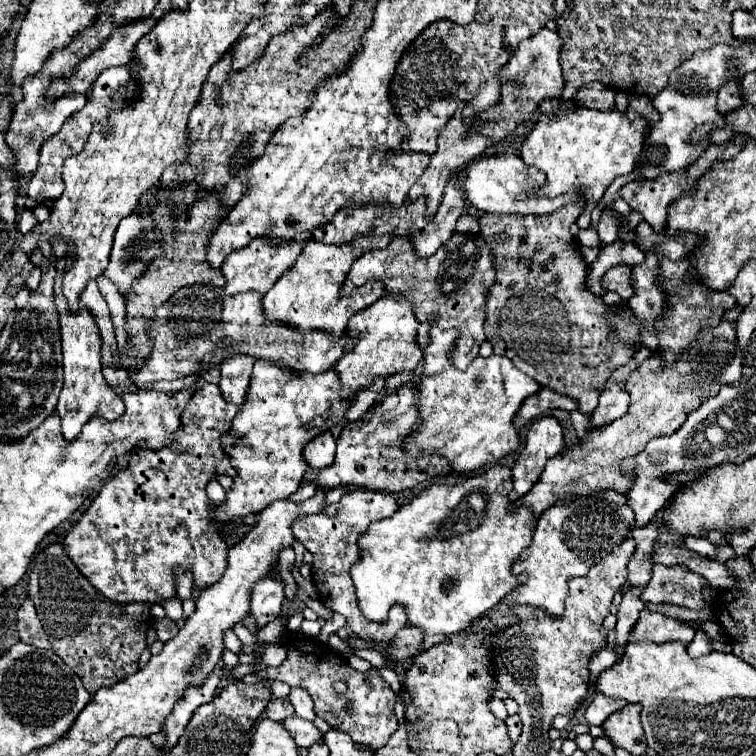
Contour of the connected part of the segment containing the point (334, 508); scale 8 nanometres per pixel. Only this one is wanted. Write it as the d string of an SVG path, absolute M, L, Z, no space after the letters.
M356 489L346 493L338 503L330 505L328 513L318 513L316 517L306 517L304 521L296 521L296 537L304 543L306 549L312 551L314 563L312 563L312 583L318 591L318 599L330 609L346 617L348 629L362 639L378 641L378 643L390 643L400 629L408 625L406 619L406 609L404 605L394 605L388 611L388 619L378 623L378 621L368 621L356 599L356 589L350 577L350 567L360 559L360 547L358 539L368 531L368 525L380 519L388 519L396 513L398 503L390 493L380 493L380 491L366 491L366 489Z

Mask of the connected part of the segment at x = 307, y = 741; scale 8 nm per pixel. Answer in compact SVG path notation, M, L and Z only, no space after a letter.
M292 715L292 717L284 719L282 723L288 725L288 731L292 733L292 737L296 737L296 743L300 747L312 747L324 735L312 721L300 719L298 715Z

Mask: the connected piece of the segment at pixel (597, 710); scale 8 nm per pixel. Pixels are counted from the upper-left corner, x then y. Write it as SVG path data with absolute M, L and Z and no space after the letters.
M596 693L592 697L592 701L586 705L586 721L590 725L602 725L606 721L608 715L612 715L614 711L622 709L626 705L626 701L620 701L620 699L610 699L610 697L604 697L600 693Z

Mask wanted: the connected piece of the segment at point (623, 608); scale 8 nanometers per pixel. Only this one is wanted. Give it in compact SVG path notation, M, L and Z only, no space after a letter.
M630 587L618 605L618 623L616 623L616 653L618 657L624 653L624 647L628 643L628 633L632 631L632 625L636 623L636 617L644 609L644 603L640 601L644 587Z

